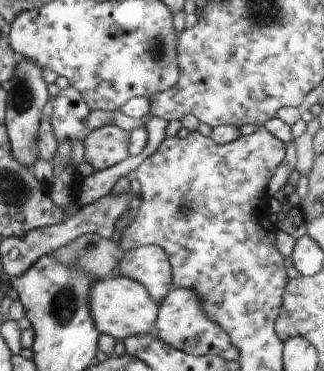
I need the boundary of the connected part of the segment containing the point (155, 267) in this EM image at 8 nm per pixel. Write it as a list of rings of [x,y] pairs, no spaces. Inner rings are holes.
[[[139,246],[129,250],[119,264],[123,276],[141,282],[155,304],[171,292],[171,262],[161,246]]]

